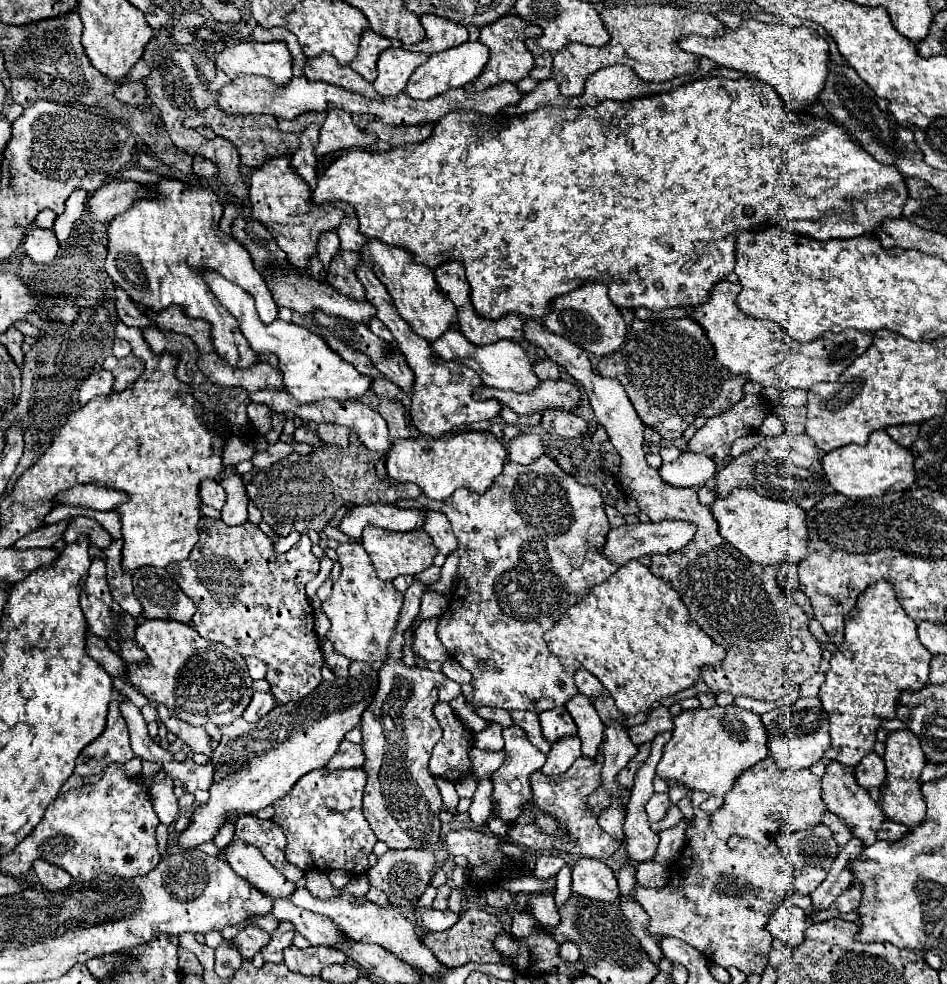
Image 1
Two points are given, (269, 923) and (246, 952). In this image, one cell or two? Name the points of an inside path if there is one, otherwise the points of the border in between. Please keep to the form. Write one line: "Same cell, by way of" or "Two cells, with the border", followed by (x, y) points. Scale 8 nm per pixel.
Two cells, with the border (245, 925), (257, 925), (258, 927), (261, 927), (264, 931), (267, 931), (271, 934)

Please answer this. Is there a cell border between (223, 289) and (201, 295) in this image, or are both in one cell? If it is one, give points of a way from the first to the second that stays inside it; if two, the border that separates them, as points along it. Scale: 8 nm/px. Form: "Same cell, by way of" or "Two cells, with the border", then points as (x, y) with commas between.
Two cells, with the border (233, 315), (212, 293), (210, 286), (203, 278), (204, 271), (213, 271), (221, 275), (224, 279), (239, 285), (250, 295)

